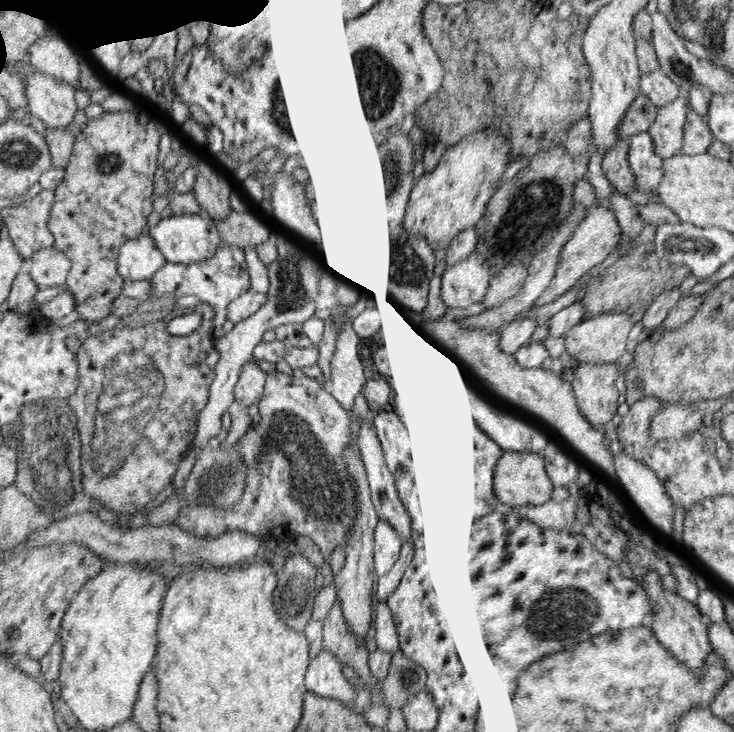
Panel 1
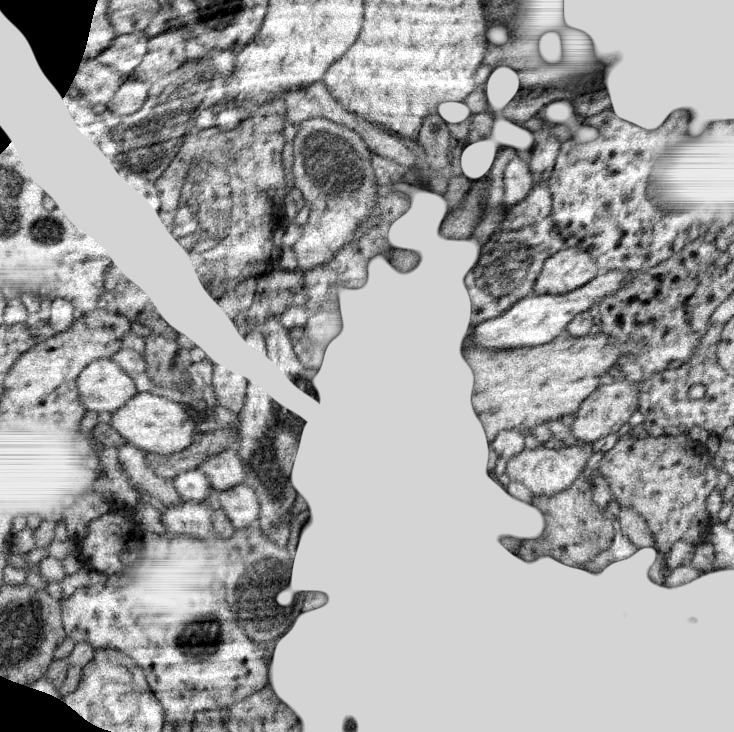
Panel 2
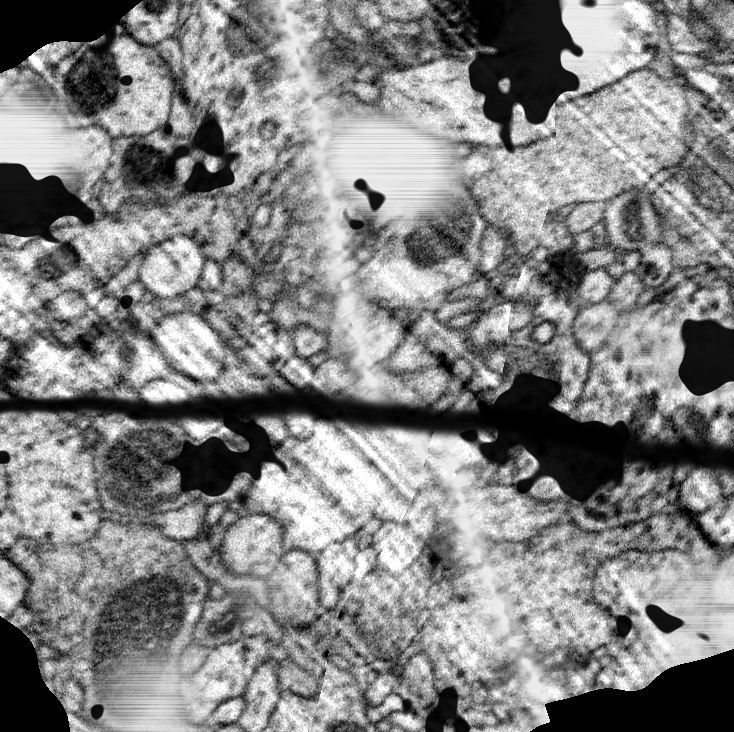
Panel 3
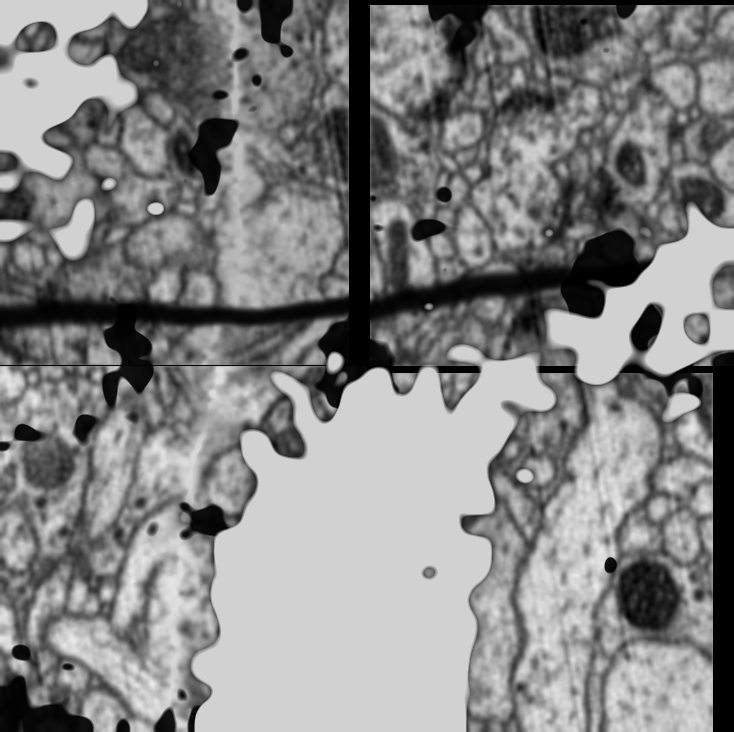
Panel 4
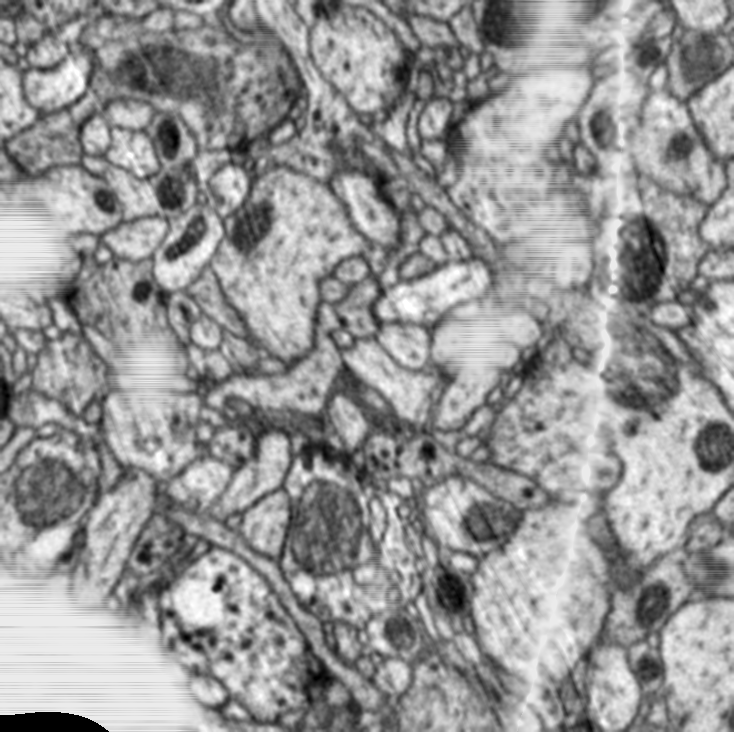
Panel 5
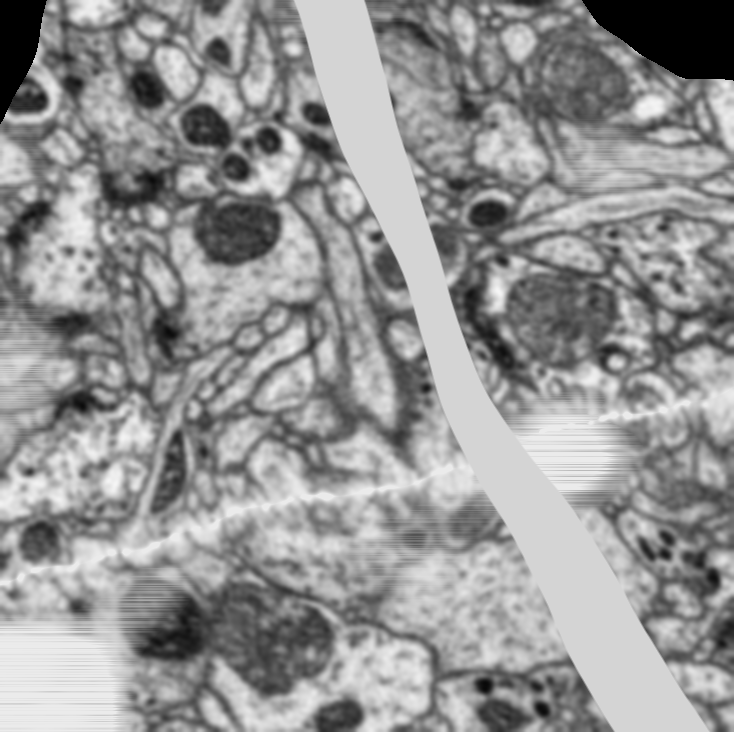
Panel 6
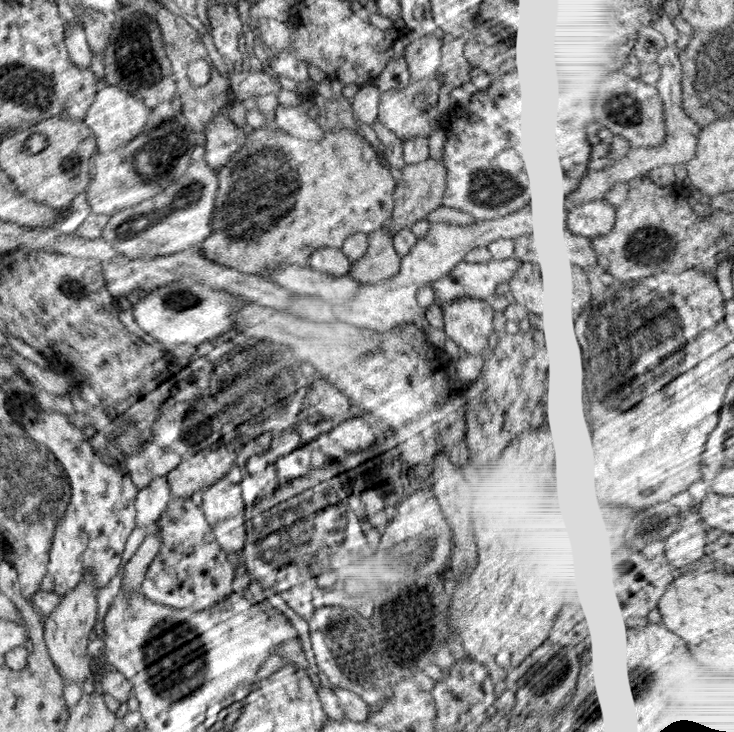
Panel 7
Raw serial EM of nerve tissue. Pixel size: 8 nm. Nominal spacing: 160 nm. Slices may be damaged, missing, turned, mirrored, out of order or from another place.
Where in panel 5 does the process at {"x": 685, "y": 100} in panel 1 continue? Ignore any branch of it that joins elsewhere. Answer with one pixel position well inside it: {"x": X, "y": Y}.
{"x": 168, "y": 193}

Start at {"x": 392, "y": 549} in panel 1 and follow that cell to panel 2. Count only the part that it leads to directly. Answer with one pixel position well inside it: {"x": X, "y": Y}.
{"x": 519, "y": 182}

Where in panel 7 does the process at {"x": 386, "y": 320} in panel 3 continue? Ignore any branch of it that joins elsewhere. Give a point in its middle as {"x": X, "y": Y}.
{"x": 469, "y": 323}

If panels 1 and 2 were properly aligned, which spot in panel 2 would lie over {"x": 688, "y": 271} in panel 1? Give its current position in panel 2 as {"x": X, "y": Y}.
{"x": 605, "y": 543}

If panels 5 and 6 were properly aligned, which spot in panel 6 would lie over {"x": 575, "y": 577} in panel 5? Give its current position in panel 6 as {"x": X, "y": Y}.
{"x": 494, "y": 640}

